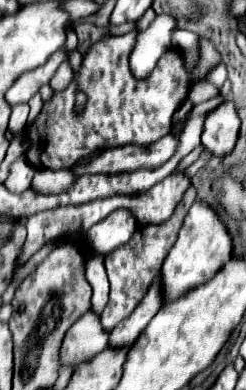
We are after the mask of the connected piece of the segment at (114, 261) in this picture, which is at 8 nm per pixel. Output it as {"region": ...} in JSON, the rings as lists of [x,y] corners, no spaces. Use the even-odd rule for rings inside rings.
{"region":[[[191,186],[183,195],[179,205],[176,207],[172,217],[161,225],[150,225],[148,227],[139,227],[131,241],[127,245],[117,247],[115,251],[111,251],[109,255],[105,255],[103,265],[107,269],[109,275],[109,283],[111,283],[111,295],[109,295],[109,303],[101,315],[101,325],[111,329],[115,327],[119,321],[123,321],[125,317],[129,317],[129,313],[133,313],[133,309],[137,307],[137,303],[143,299],[143,295],[147,293],[149,283],[155,279],[155,275],[159,275],[163,259],[167,257],[169,249],[173,247],[173,243],[177,241],[177,233],[183,225],[185,216],[189,211],[189,207],[197,198],[195,187]]]}

